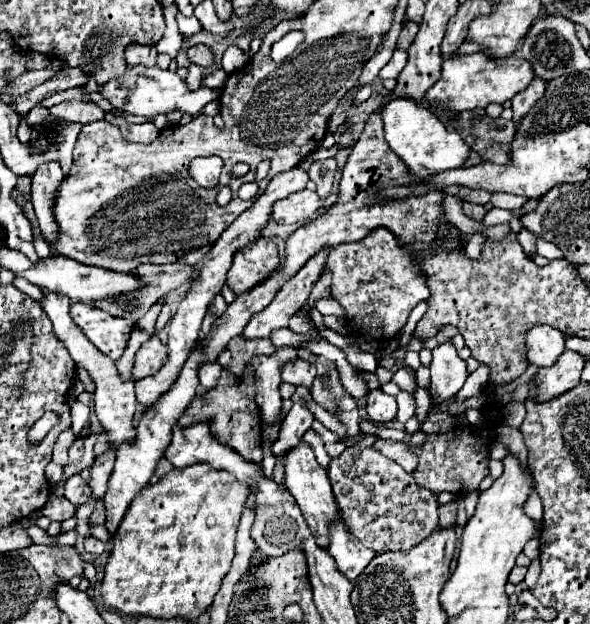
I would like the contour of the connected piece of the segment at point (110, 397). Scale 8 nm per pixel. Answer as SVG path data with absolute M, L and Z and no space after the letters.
M43 290L45 294L45 300L41 304L41 308L47 312L47 316L51 318L53 322L53 332L55 336L67 346L71 358L75 360L77 366L85 368L93 382L95 382L95 394L93 394L93 404L95 404L95 414L99 418L99 422L103 424L103 428L109 432L109 442L111 442L111 448L117 448L119 444L123 442L133 442L135 438L135 426L133 426L133 414L135 414L135 392L133 392L133 380L129 382L123 382L119 378L119 372L115 366L115 362L105 356L99 351L89 338L83 336L81 328L75 326L75 322L71 320L69 316L69 306L71 306L71 300L67 296L61 296L61 294L55 294L55 292L49 292L49 290Z

